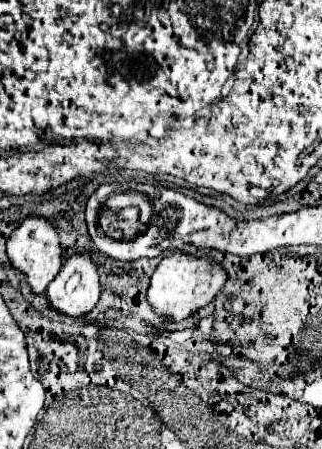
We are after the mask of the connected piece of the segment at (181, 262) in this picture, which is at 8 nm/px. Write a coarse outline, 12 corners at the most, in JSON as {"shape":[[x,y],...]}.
{"shape":[[185,253],[161,259],[147,303],[181,323],[209,305],[227,273]]}

